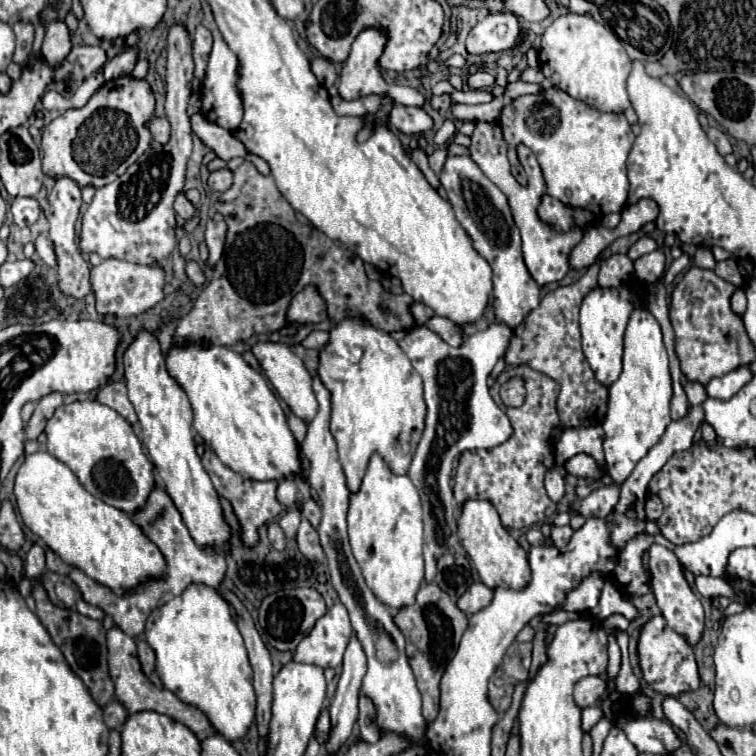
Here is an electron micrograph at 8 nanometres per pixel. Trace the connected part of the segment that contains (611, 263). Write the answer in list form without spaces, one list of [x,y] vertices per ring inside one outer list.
[[[613,254],[601,264],[599,270],[599,286],[601,288],[617,288],[629,282],[633,276],[633,262],[625,254]]]

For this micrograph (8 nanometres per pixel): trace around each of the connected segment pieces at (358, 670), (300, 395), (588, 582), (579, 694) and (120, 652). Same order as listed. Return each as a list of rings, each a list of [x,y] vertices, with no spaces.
[[[353,634],[345,650],[335,696],[329,706],[329,714],[331,714],[331,738],[327,742],[329,752],[335,752],[351,734],[351,728],[357,720],[357,698],[361,692],[361,682],[365,672],[367,672],[367,658],[363,646]]]
[[[269,340],[257,342],[251,350],[253,350],[255,358],[259,360],[267,380],[277,390],[279,398],[291,408],[291,412],[295,416],[299,416],[303,422],[311,422],[315,412],[317,412],[317,400],[315,400],[315,394],[311,390],[311,374],[307,374],[303,360],[299,356],[295,356],[287,344],[281,344],[281,342],[269,342]]]
[[[591,574],[589,578],[585,578],[581,582],[581,586],[577,590],[567,594],[565,604],[561,608],[563,610],[579,610],[579,612],[593,610],[597,606],[597,602],[599,602],[603,582],[605,582],[605,578],[601,574]]]
[[[587,676],[587,678],[581,678],[577,684],[575,684],[575,692],[573,692],[573,698],[575,698],[575,704],[579,708],[587,708],[591,704],[595,704],[607,690],[607,682],[597,678],[597,676]]]
[[[113,626],[107,632],[107,648],[109,648],[109,674],[111,680],[115,682],[115,696],[117,700],[129,710],[129,712],[141,712],[141,710],[155,710],[161,714],[167,714],[179,722],[183,722],[191,732],[195,734],[211,734],[215,732],[213,724],[209,722],[209,718],[205,716],[205,712],[201,712],[199,708],[181,702],[171,690],[155,686],[153,682],[147,680],[147,676],[143,676],[141,664],[137,660],[137,648],[135,648],[135,640],[131,636],[127,636],[119,626]]]

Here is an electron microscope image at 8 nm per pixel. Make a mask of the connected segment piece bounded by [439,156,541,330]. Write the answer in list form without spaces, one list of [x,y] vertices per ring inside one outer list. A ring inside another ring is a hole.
[[[447,156],[443,172],[439,176],[443,188],[447,190],[449,202],[455,210],[459,224],[469,234],[473,248],[489,262],[493,268],[493,310],[499,324],[507,324],[511,330],[517,328],[523,318],[539,306],[541,290],[529,276],[523,256],[519,228],[513,222],[505,194],[481,172],[481,168],[471,160],[471,156]]]

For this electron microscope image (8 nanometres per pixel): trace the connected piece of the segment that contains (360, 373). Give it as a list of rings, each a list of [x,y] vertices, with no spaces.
[[[359,316],[343,318],[339,324],[335,324],[335,328],[329,330],[329,342],[319,350],[317,376],[331,392],[331,434],[337,440],[339,460],[347,476],[349,492],[359,490],[369,456],[373,452],[381,454],[395,474],[405,474],[425,428],[425,400],[421,376],[415,372],[405,352],[399,348],[399,342],[393,340],[389,332],[365,326]]]

